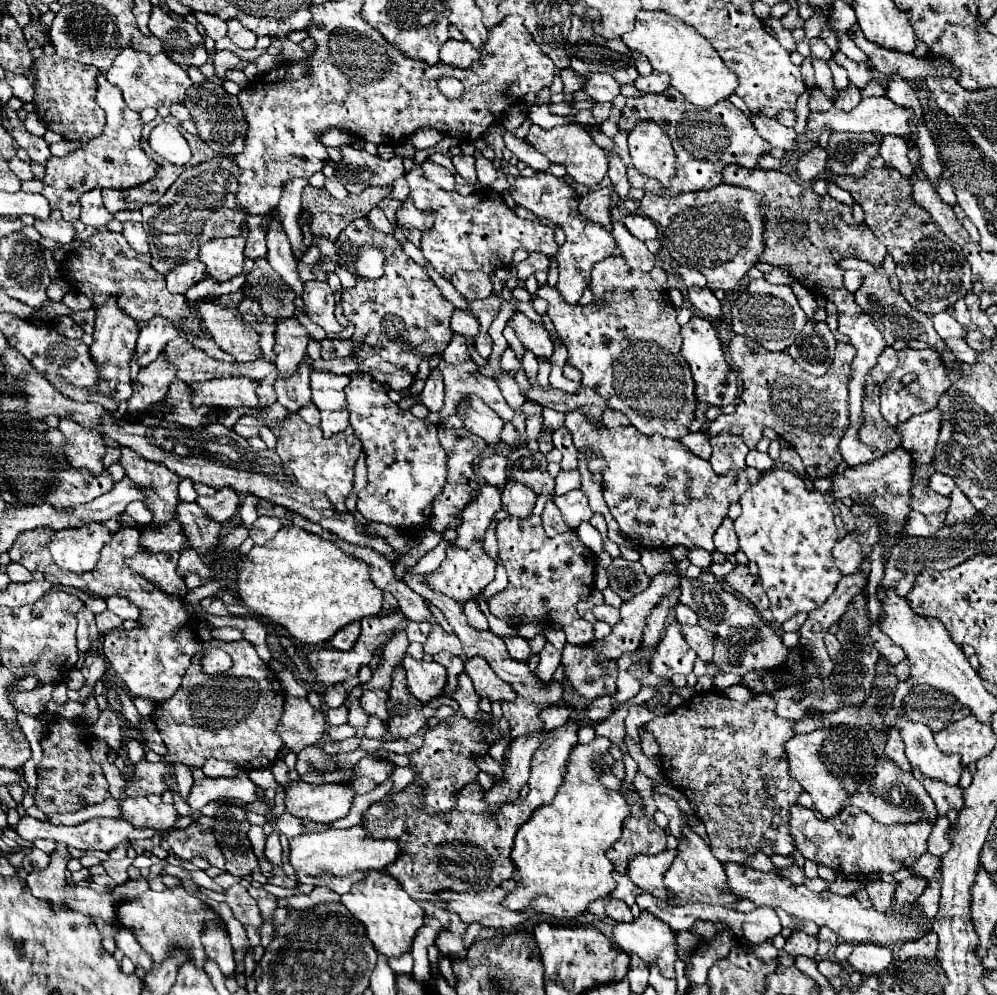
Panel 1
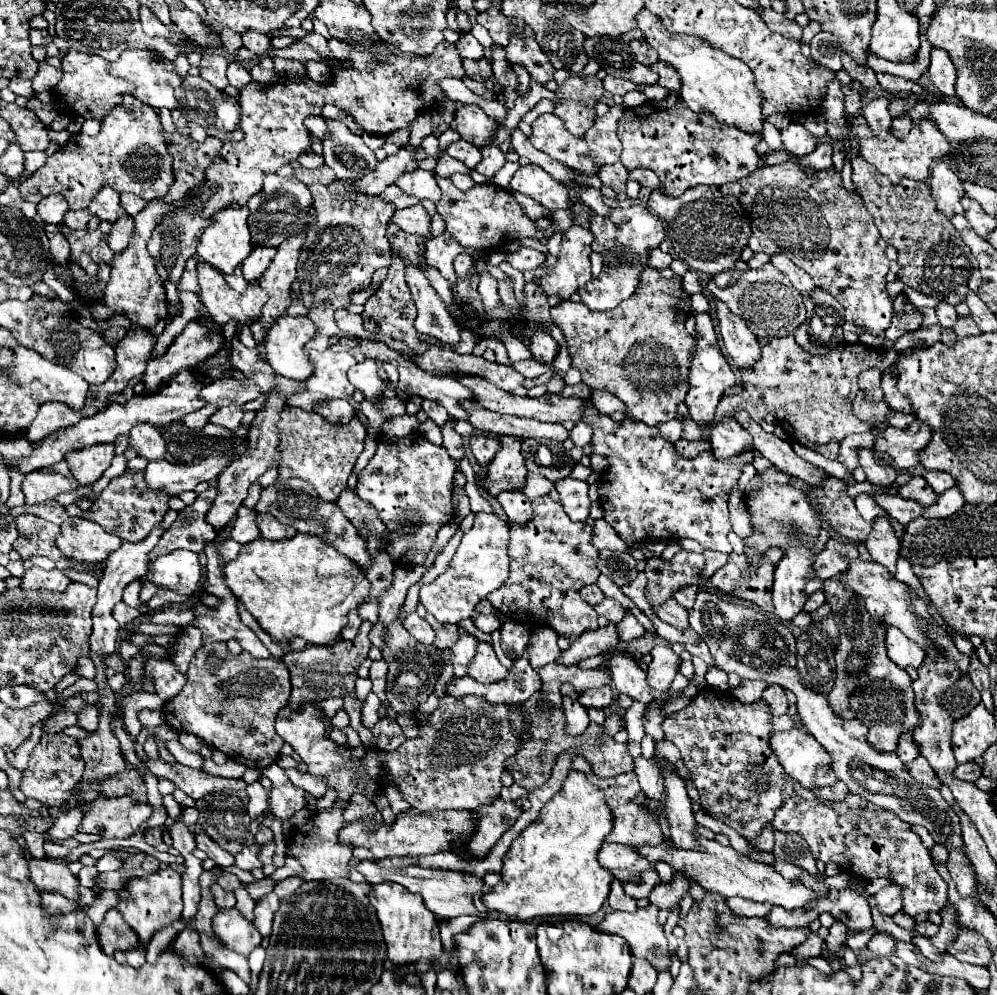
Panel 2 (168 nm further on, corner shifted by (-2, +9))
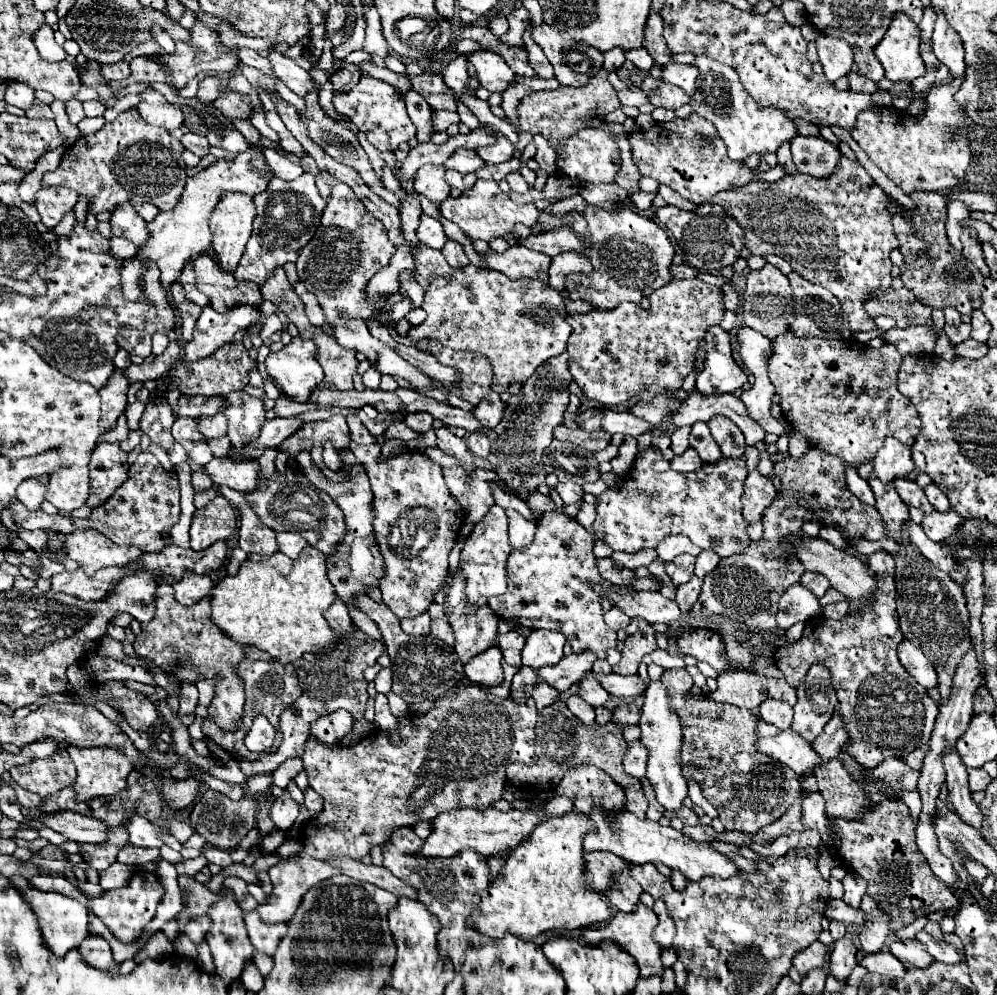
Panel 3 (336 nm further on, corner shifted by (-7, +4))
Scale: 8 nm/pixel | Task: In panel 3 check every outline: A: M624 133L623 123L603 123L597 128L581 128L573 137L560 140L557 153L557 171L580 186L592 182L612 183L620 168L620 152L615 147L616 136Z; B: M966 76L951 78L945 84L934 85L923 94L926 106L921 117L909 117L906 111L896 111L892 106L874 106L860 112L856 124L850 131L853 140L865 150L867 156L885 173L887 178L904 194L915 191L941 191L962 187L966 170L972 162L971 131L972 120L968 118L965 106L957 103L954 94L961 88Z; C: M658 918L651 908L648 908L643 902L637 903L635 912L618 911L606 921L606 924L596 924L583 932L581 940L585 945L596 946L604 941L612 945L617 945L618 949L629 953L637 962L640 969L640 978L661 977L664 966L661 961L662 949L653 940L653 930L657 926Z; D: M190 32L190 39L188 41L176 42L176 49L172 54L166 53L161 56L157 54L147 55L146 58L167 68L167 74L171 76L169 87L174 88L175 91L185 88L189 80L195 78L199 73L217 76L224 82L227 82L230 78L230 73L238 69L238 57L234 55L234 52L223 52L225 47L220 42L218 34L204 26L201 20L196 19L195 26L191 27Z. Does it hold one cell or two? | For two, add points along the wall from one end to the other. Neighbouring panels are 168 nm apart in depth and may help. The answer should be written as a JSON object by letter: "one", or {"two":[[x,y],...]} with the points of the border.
{"A":"one","B":"one","C":"one","D":"one"}

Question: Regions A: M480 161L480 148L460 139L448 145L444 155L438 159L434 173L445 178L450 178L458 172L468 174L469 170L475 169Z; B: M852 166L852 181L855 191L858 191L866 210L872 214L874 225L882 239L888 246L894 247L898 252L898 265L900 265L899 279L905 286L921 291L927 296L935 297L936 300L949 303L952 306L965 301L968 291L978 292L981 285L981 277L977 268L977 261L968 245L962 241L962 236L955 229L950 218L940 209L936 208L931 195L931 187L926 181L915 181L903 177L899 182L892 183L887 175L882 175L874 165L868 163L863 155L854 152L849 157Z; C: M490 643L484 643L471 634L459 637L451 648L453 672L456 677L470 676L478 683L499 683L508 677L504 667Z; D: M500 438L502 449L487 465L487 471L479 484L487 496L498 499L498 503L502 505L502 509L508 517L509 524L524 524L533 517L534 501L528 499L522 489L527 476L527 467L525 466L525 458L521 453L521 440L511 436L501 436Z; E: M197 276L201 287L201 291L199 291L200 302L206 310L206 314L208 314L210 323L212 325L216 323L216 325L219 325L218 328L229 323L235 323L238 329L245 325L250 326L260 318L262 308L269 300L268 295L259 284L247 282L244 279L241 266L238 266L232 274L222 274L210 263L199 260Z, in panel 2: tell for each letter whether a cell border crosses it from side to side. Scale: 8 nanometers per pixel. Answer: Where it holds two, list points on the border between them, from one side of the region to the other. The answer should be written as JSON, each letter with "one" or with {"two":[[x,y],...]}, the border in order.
{"A":{"two":[[445,153],[460,160],[469,169]]},"B":"one","C":{"two":[[478,641],[475,652],[467,667],[467,675]]},"D":{"two":[[521,489],[514,486],[506,488],[494,497]]},"E":{"two":[[223,274],[224,279],[237,292],[241,292],[248,282]]}}

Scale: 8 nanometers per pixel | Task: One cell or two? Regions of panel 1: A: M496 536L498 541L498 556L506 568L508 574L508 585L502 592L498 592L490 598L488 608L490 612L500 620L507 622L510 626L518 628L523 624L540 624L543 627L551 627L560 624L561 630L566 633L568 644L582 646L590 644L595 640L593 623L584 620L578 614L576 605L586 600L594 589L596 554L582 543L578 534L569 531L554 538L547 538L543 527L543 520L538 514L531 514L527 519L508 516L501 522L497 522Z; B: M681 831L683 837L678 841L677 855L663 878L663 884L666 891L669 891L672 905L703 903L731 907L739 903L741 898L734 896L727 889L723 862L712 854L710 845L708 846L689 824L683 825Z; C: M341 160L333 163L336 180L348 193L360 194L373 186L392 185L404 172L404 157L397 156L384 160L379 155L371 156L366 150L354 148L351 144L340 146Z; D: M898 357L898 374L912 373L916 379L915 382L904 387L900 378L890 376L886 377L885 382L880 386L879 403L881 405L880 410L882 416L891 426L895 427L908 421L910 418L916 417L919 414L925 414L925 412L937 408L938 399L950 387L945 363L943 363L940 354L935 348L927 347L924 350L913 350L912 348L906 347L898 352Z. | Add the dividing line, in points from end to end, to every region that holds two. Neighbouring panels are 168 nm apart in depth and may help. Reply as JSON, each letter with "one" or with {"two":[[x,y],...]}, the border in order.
{"A":"one","B":"one","C":"one","D":"one"}

